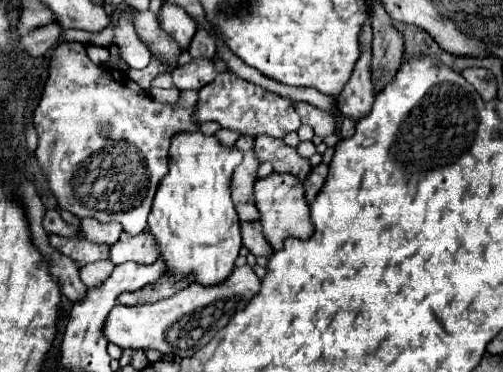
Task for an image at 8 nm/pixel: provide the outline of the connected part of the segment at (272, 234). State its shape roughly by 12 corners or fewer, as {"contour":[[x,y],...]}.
{"contour":[[273,173],[255,183],[255,203],[273,251],[309,239],[305,187]]}

